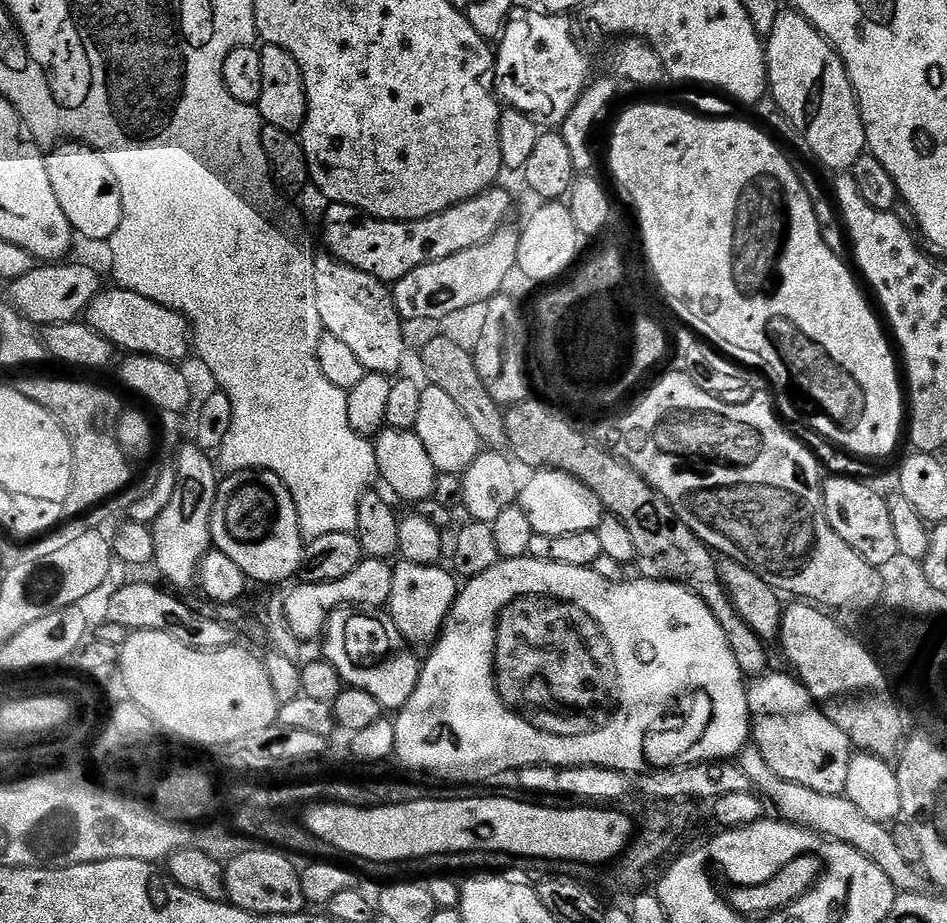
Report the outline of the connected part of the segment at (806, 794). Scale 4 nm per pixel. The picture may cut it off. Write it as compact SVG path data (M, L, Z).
M754 742L744 745L738 757L738 763L742 774L750 778L753 789L760 793L770 804L777 808L779 819L796 824L800 828L807 828L809 832L817 832L819 836L825 836L828 840L846 842L846 846L854 846L858 854L866 854L886 878L890 878L897 890L901 893L921 891L920 876L917 869L906 858L902 858L902 853L898 851L898 846L894 846L892 841L892 829L887 824L873 822L863 810L858 810L854 802L846 795L835 796L834 794L818 794L818 790L810 790L810 786L798 786L789 780L778 778L766 766L762 758L762 750Z

